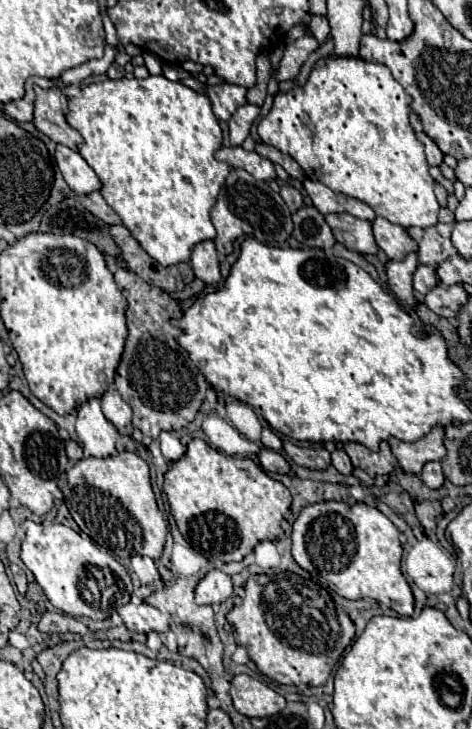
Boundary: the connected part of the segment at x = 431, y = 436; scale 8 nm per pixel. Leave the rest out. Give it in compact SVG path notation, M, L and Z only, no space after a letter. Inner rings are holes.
M433 426L433 430L417 442L401 442L397 438L391 438L389 444L391 444L391 450L393 450L395 458L399 460L401 468L405 472L419 474L419 470L423 468L425 462L441 460L445 456L443 436L445 436L445 428Z

